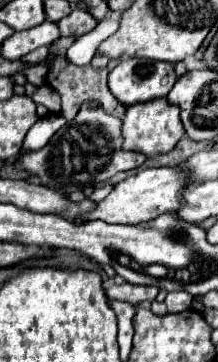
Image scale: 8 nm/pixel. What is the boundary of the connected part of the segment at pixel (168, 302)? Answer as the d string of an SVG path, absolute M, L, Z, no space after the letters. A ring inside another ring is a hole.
M181 290L167 293L164 303L167 306L167 311L177 313L177 311L190 309L191 301L193 301L193 297L191 297L186 291Z

